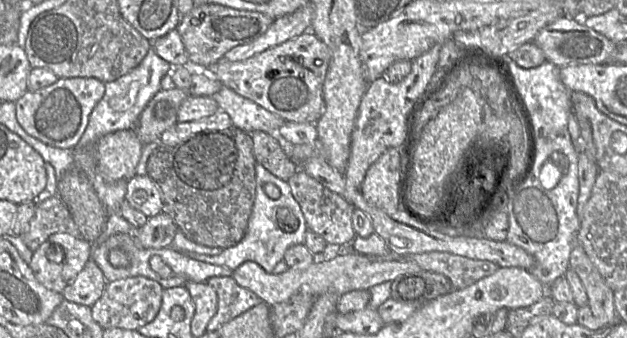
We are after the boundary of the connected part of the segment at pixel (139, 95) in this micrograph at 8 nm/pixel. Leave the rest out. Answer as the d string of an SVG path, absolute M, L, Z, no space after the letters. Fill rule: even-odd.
M152 46L137 67L122 77L105 83L105 94L91 112L87 128L77 146L72 150L75 152L92 151L103 136L119 130L134 129L148 102L162 90L162 78L171 70L172 66L158 56Z

